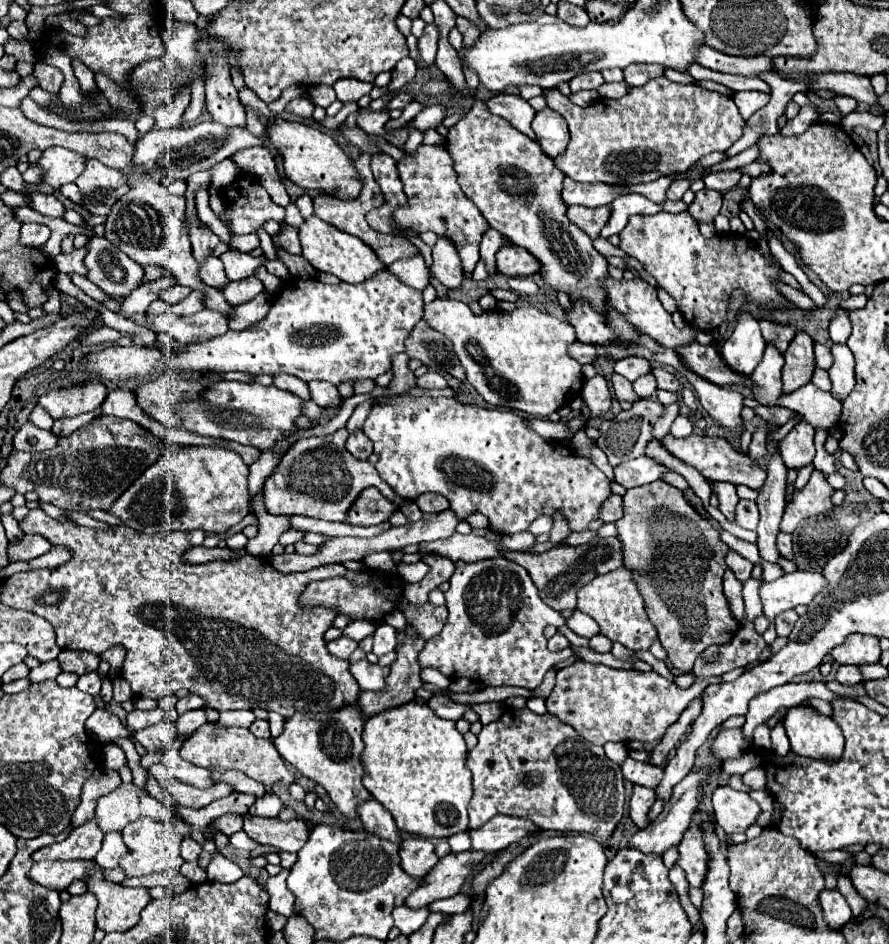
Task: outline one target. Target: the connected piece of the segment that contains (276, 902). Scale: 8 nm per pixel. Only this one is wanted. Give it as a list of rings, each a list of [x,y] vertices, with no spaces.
[[[283,869],[279,875],[269,877],[265,883],[265,891],[269,893],[269,909],[275,913],[281,913],[285,917],[293,915],[293,903],[295,903],[291,891],[285,885],[285,879],[289,873],[290,870]]]

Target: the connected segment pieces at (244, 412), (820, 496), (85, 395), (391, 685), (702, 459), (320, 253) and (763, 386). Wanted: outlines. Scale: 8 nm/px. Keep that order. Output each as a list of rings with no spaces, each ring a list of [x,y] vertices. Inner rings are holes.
[[[219,381],[209,387],[209,391],[197,401],[185,401],[177,409],[177,415],[183,421],[183,429],[203,435],[235,441],[241,445],[257,447],[259,451],[267,451],[281,439],[281,435],[289,435],[289,431],[297,429],[295,419],[303,411],[303,401],[289,393],[281,391],[275,385],[259,385],[259,383],[239,383],[239,381]]]
[[[813,471],[809,483],[791,495],[787,503],[787,519],[781,521],[781,531],[793,533],[799,521],[833,511],[835,509],[835,505],[831,503],[833,491],[835,489],[827,483],[825,475],[821,471]]]
[[[87,381],[65,389],[51,389],[39,397],[39,405],[53,417],[75,417],[101,407],[107,397],[107,389],[101,381]]]
[[[405,629],[405,641],[395,649],[397,661],[391,665],[389,677],[385,677],[385,687],[381,691],[363,691],[357,699],[365,717],[415,699],[415,691],[423,685],[419,677],[421,665],[417,665],[417,655],[423,647],[425,639],[421,639],[415,629]]]
[[[671,435],[663,437],[661,443],[683,463],[693,465],[695,469],[701,471],[701,475],[705,479],[711,481],[727,481],[727,483],[735,483],[735,485],[747,485],[751,489],[761,489],[763,487],[763,479],[765,479],[765,469],[757,467],[751,463],[749,455],[741,453],[739,449],[731,447],[731,443],[727,443],[723,437],[707,437],[707,435],[689,435],[685,439],[675,439]]]
[[[311,215],[305,219],[305,223],[299,227],[299,239],[303,257],[321,273],[331,273],[339,277],[345,283],[363,283],[367,281],[375,271],[381,271],[385,265],[373,255],[371,247],[367,247],[361,239],[335,229],[333,225],[325,223],[317,215]]]
[[[767,345],[765,355],[757,369],[751,373],[753,381],[753,397],[759,401],[759,405],[777,407],[777,399],[781,393],[781,367],[783,367],[783,355],[773,347]]]

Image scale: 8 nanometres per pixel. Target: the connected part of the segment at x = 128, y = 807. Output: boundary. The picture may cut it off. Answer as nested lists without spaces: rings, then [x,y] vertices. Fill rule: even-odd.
[[[121,783],[115,791],[103,795],[97,803],[95,817],[103,829],[103,833],[121,831],[125,823],[131,823],[139,817],[153,817],[157,821],[169,821],[177,825],[177,831],[189,835],[191,829],[181,819],[175,819],[165,805],[153,799],[145,789],[133,783]]]

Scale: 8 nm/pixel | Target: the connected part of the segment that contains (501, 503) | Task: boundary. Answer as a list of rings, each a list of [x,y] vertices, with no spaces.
[[[405,395],[403,397],[395,397],[395,399],[389,399],[387,403],[377,403],[373,405],[371,413],[367,415],[365,419],[365,427],[363,427],[363,433],[373,441],[375,445],[375,453],[379,453],[379,461],[377,461],[377,471],[381,473],[381,479],[387,481],[387,485],[403,499],[417,499],[421,493],[439,493],[443,495],[447,501],[449,501],[449,509],[455,511],[457,519],[459,521],[465,521],[471,513],[483,513],[489,523],[491,523],[491,531],[497,531],[497,533],[521,533],[521,531],[527,531],[527,527],[531,525],[531,521],[535,521],[539,515],[555,515],[557,511],[567,519],[569,523],[569,529],[575,531],[575,533],[581,533],[589,527],[589,523],[593,519],[599,517],[599,509],[601,509],[601,503],[605,499],[609,499],[611,495],[611,481],[603,475],[603,471],[599,471],[589,459],[585,457],[579,457],[575,455],[569,447],[561,445],[561,443],[553,443],[553,441],[547,441],[543,439],[541,435],[537,435],[531,427],[529,427],[529,421],[525,417],[521,417],[519,413],[515,411],[499,411],[499,409],[483,409],[483,407],[477,407],[477,405],[465,405],[465,403],[459,403],[457,399],[447,399],[447,397],[439,397],[439,399],[433,399],[433,397],[409,397]]]

